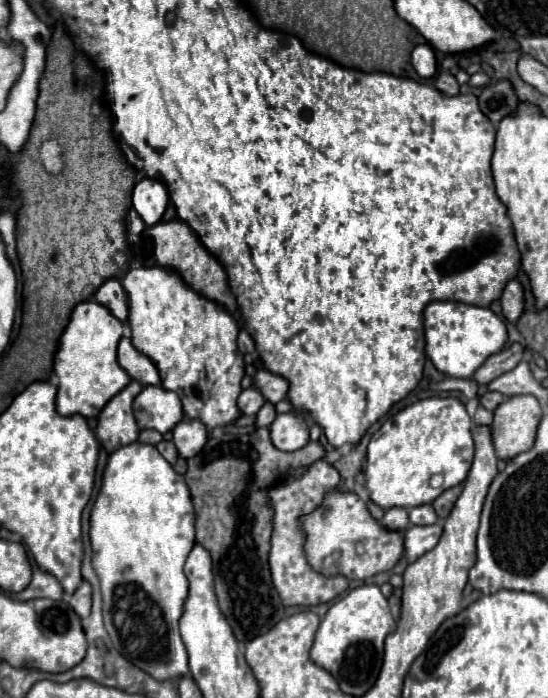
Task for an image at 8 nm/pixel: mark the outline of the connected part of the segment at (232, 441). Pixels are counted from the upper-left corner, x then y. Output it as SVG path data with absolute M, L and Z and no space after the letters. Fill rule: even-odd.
M259 427L249 435L221 433L209 437L203 451L187 461L185 483L191 491L195 507L197 543L211 553L213 579L219 609L229 621L233 635L239 643L247 643L259 635L265 635L279 621L287 617L287 611L271 583L269 549L273 533L273 505L269 489L281 481L281 475L325 457L325 449L319 441L309 441L303 449L287 453L279 451L271 443L269 427ZM201 481L215 483L215 487L199 485Z

